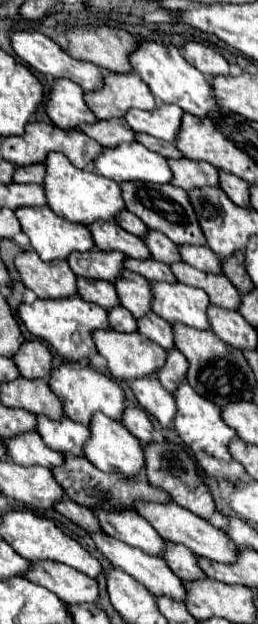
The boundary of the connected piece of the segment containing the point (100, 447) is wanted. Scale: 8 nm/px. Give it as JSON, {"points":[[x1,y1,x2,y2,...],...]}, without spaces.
{"points":[[104,414,92,416,84,456,104,472,134,476,144,468,144,454,138,438,134,438,122,422,116,422]]}

